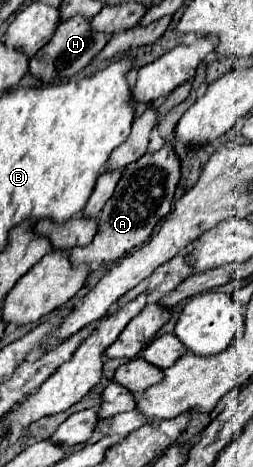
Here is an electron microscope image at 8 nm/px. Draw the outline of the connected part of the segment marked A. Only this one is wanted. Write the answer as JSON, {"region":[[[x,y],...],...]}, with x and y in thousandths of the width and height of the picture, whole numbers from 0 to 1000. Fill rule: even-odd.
{"region":[[[648,304],[648,313],[617,325],[577,325],[553,343],[498,355],[498,368],[482,377],[482,364],[411,364],[379,390],[379,403],[332,445],[332,463],[379,463],[395,488],[372,505],[372,514],[340,527],[300,527],[277,540],[277,557],[292,565],[411,565],[451,561],[482,552],[498,540],[514,540],[538,527],[561,527],[609,497],[609,484],[664,463],[688,407],[711,381],[711,338],[688,325],[688,313],[672,304]],[[458,403],[458,411],[451,411]],[[451,411],[451,420],[443,420]],[[419,437],[419,441],[411,441]]]}

